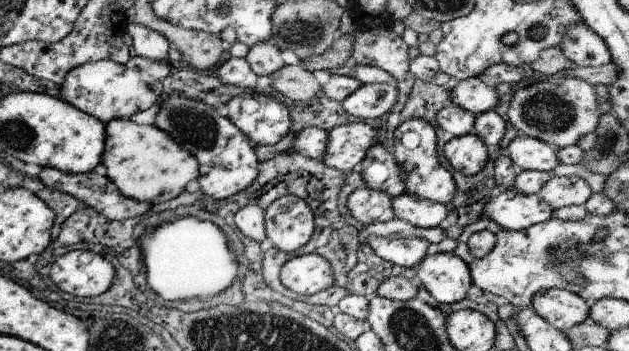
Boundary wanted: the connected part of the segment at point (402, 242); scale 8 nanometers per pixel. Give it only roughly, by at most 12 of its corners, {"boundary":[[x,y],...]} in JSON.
{"boundary":[[365,237],[389,264],[411,271],[431,251],[419,238]]}

